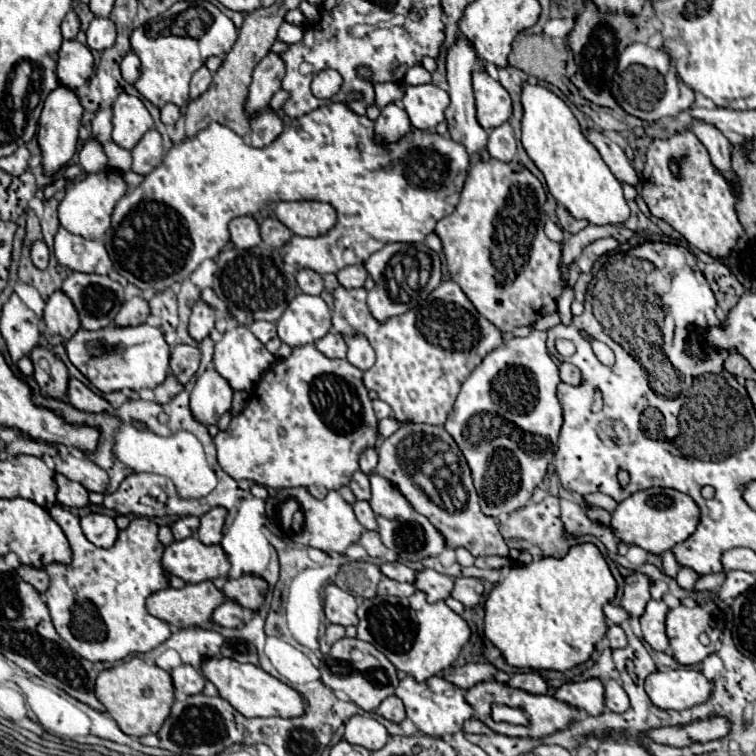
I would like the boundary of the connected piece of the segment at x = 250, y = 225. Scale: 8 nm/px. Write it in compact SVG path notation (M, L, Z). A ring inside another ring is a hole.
M236 217L230 221L228 229L230 229L230 241L238 249L250 249L262 243L258 223L254 221L254 217Z

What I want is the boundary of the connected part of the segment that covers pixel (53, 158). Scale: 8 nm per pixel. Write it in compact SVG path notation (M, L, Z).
M60 85L56 91L52 91L48 95L44 111L42 111L42 117L40 117L38 137L36 137L38 145L40 145L40 153L42 153L42 171L44 171L44 175L54 177L74 157L76 143L78 143L78 127L80 127L82 111L84 109L82 109L80 99L76 97L76 93L72 89L66 89L64 85Z

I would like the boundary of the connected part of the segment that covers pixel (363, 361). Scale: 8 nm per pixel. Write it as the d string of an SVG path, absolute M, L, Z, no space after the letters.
M362 335L348 337L346 343L348 343L348 361L354 367L358 367L360 371L368 371L374 365L374 359L376 359L370 343Z

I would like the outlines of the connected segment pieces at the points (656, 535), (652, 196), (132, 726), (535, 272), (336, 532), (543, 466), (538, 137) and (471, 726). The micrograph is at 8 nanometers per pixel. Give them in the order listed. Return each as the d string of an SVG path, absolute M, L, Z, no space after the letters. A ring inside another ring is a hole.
M652 487L636 491L628 499L620 501L612 511L610 529L620 541L642 547L644 551L654 555L662 555L664 551L670 551L674 545L688 539L696 531L698 519L700 519L698 505L688 495L676 489Z
M688 129L674 133L670 139L656 139L648 149L648 161L642 173L642 199L646 201L650 213L658 219L670 223L688 243L694 243L700 251L712 255L714 259L724 259L732 245L742 233L742 225L736 215L736 197L730 183L722 179L722 173L710 163L706 147ZM676 159L682 165L680 179L672 177L668 161Z
M130 657L116 667L104 669L98 675L96 697L126 735L142 737L142 735L156 733L162 727L174 701L174 687L168 671L156 665L148 665L140 657Z
M480 159L472 163L466 185L460 193L460 201L452 215L444 217L436 225L436 235L442 241L442 251L446 257L446 267L464 291L464 295L474 303L476 311L490 319L500 331L514 331L518 327L534 327L538 319L556 311L556 301L562 293L560 279L560 243L550 241L544 233L546 213L540 205L546 201L546 191L542 183L520 163L502 163L496 159Z
M304 487L280 489L276 497L266 499L266 515L270 523L276 527L276 531L280 531L280 537L290 545L306 545L322 551L344 553L344 549L356 543L364 531L352 507L340 497L338 491L330 491L320 501L320 499L314 499Z
M532 329L526 337L512 337L504 341L504 345L490 351L490 355L486 355L486 359L482 359L482 363L464 381L444 429L454 437L472 469L480 507L486 515L498 517L500 513L512 513L524 507L532 491L544 479L548 463L556 455L558 433L562 427L562 407L556 399L558 383L558 365L548 353L546 333L538 329Z
M524 83L522 107L522 145L542 171L550 195L576 219L586 219L592 225L622 225L630 217L630 207L622 195L622 183L586 141L570 107L536 83Z
M468 719L466 723L464 723L464 731L466 733L484 733L484 735L492 735L492 731L490 731L490 727L486 727L482 721L478 721L478 719Z

